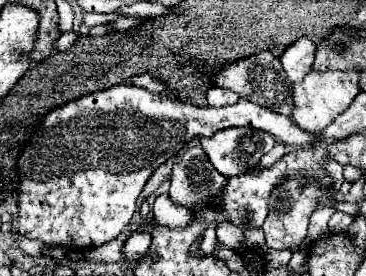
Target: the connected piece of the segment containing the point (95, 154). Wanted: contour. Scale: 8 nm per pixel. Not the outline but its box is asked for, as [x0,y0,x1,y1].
[16,86,318,250]

